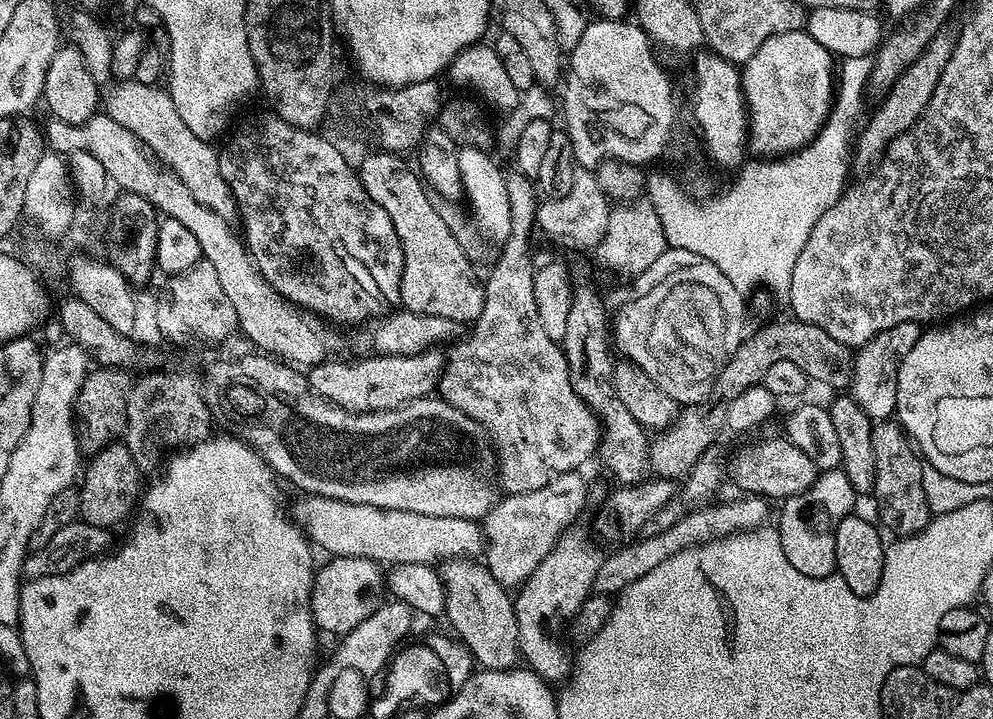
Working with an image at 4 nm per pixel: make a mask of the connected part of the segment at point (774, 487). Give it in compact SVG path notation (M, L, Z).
M787 437L768 438L740 449L730 462L730 478L747 495L762 495L765 499L785 500L801 493L816 481L818 470L808 454L794 446Z

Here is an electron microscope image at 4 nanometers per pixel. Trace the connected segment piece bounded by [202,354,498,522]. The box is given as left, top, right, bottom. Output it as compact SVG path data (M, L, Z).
M252 354L256 356L240 356L237 360L224 360L216 364L202 380L204 401L208 407L209 417L221 424L221 429L240 437L250 445L263 460L272 467L281 481L289 480L301 493L309 496L325 496L338 498L342 502L354 502L362 506L374 506L382 510L406 510L414 514L430 514L438 518L466 518L477 522L483 521L488 512L498 503L496 484L498 488L498 459L496 449L489 439L484 427L477 424L474 418L468 417L460 409L439 395L424 396L420 400L411 400L397 408L383 408L380 412L347 412L337 404L322 399L308 384L307 375L279 359L268 354Z

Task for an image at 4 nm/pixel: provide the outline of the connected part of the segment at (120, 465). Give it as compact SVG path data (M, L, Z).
M123 442L107 444L101 452L95 453L89 460L92 461L89 464L87 461L82 472L82 479L78 484L80 494L79 519L90 526L115 529L115 524L122 523L131 514L132 508L134 512L141 499L140 476L142 476L142 469L137 466L127 444Z

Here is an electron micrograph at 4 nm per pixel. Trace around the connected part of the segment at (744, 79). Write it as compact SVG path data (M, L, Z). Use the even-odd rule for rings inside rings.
M806 30L774 34L742 65L740 81L748 105L751 151L760 158L786 156L805 148L828 121L834 99L834 56Z

